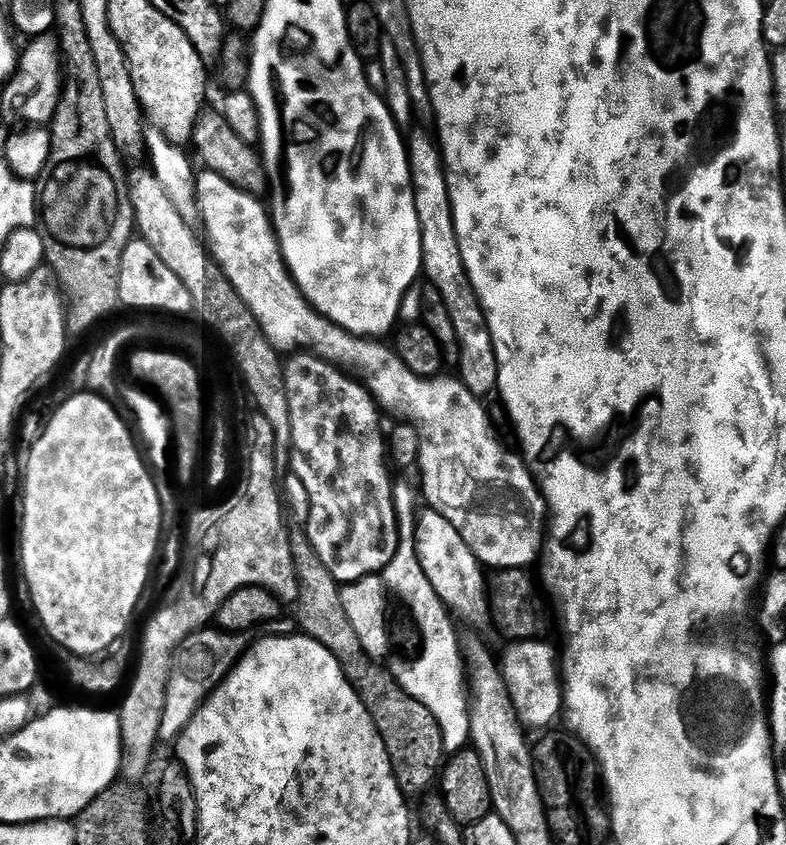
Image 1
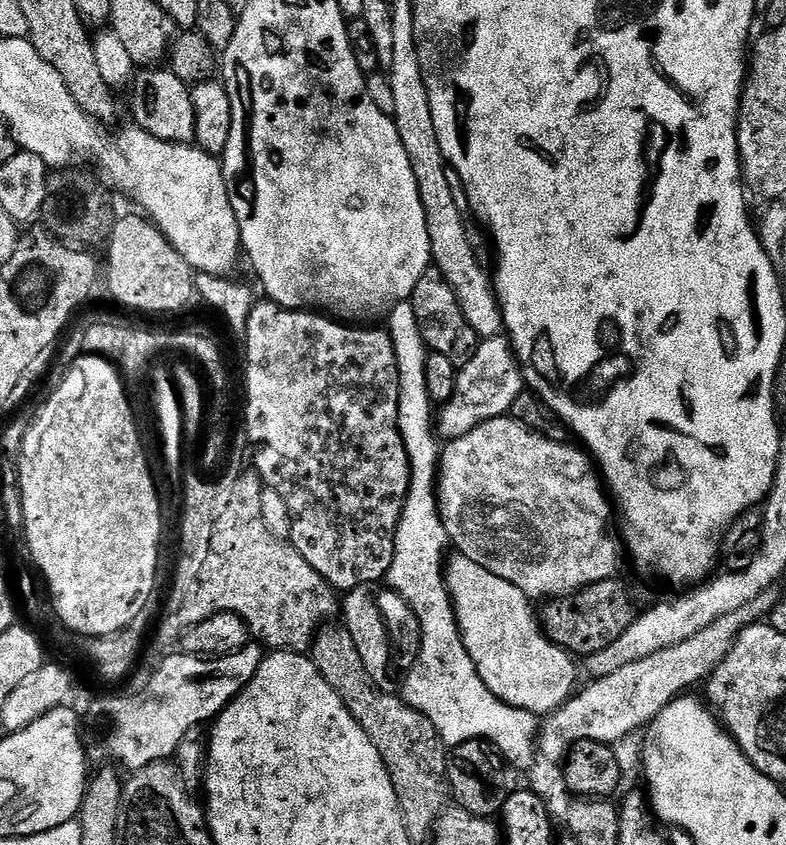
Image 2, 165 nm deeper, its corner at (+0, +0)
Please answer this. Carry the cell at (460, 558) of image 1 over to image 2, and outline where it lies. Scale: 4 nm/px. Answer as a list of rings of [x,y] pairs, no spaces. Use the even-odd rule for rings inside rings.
[[[459,554],[447,557],[444,565],[444,584],[448,587],[448,596],[452,599],[453,610],[456,611],[456,625],[462,642],[475,662],[482,682],[486,682],[488,689],[499,700],[527,712],[551,714],[573,697],[578,688],[577,661],[566,649],[551,644],[541,629],[537,613],[534,608],[532,612],[531,606],[528,605],[531,604],[529,597],[525,596],[522,590],[518,590],[518,586],[506,582],[506,578],[498,578],[498,574],[490,574],[486,566],[478,566],[478,562],[470,562],[470,558]]]

